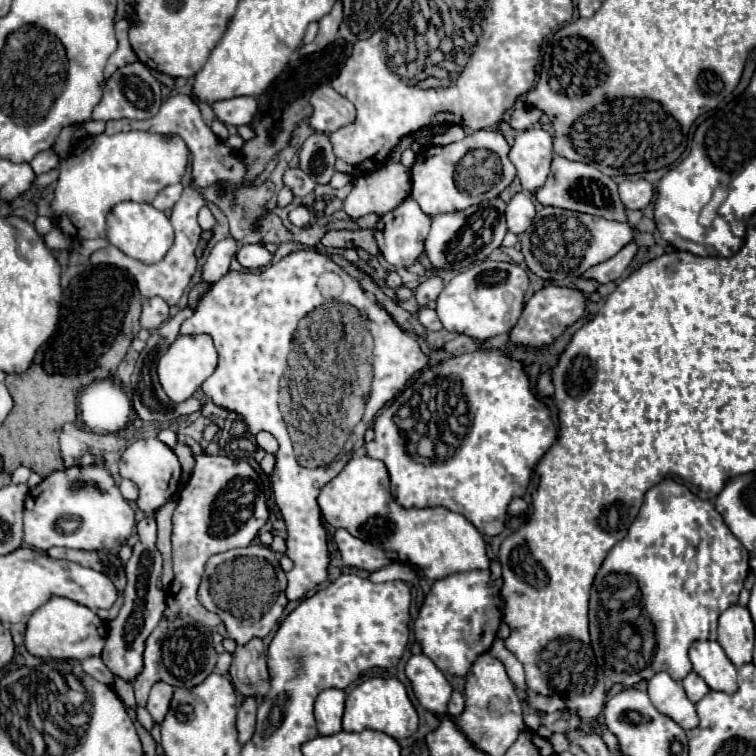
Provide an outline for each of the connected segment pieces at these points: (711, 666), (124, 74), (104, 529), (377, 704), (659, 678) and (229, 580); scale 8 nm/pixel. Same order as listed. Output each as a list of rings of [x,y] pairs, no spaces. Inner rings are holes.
[[[694,642],[690,646],[690,660],[694,672],[704,678],[704,682],[718,692],[734,694],[738,690],[736,684],[736,666],[728,660],[722,646],[718,642]]]
[[[132,62],[116,70],[112,78],[108,80],[102,100],[96,104],[92,112],[92,120],[118,120],[118,118],[134,118],[134,120],[146,120],[156,116],[160,108],[160,82],[150,74],[150,68],[142,62]]]
[[[68,466],[58,472],[52,472],[36,488],[28,492],[24,504],[24,544],[42,552],[46,552],[52,546],[80,548],[80,550],[112,550],[124,544],[124,540],[132,534],[134,526],[136,520],[130,502],[122,498],[118,486],[114,486],[112,476],[102,466]],[[86,474],[100,474],[100,490],[96,488],[94,480],[86,480]],[[74,480],[86,480],[86,484],[82,488],[72,488],[70,484]]]
[[[368,678],[358,684],[346,698],[346,710],[342,718],[342,728],[346,732],[362,732],[366,728],[380,730],[396,740],[408,738],[418,730],[418,714],[406,694],[406,688],[396,678]]]
[[[658,672],[648,680],[648,696],[660,714],[672,718],[684,730],[698,726],[694,702],[688,700],[682,684],[672,680],[666,672]]]
[[[250,544],[246,548],[216,554],[206,562],[198,588],[198,602],[224,620],[226,630],[236,644],[244,644],[254,636],[266,636],[274,624],[280,622],[288,604],[284,590],[286,574],[280,568],[278,554],[264,544]]]

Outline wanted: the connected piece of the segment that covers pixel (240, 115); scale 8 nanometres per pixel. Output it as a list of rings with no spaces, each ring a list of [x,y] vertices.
[[[236,96],[236,98],[228,98],[228,100],[218,100],[210,108],[214,110],[214,114],[220,122],[232,124],[232,126],[242,126],[242,124],[252,122],[258,104],[252,96]]]

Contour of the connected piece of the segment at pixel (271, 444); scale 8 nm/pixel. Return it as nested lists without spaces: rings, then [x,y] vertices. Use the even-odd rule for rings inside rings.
[[[258,432],[256,434],[256,444],[264,450],[264,452],[276,452],[278,450],[278,442],[276,442],[276,438],[272,436],[272,434],[268,434],[268,432]]]

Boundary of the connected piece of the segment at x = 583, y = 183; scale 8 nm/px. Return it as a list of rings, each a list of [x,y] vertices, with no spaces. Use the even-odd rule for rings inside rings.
[[[556,154],[552,158],[552,164],[550,164],[548,180],[544,182],[544,186],[536,188],[532,194],[542,206],[566,208],[566,210],[574,210],[574,212],[586,212],[586,214],[594,214],[594,216],[626,222],[626,210],[624,210],[624,206],[622,206],[622,202],[618,198],[616,182],[610,176],[602,174],[592,164],[572,162],[572,160],[566,160],[566,158]]]

